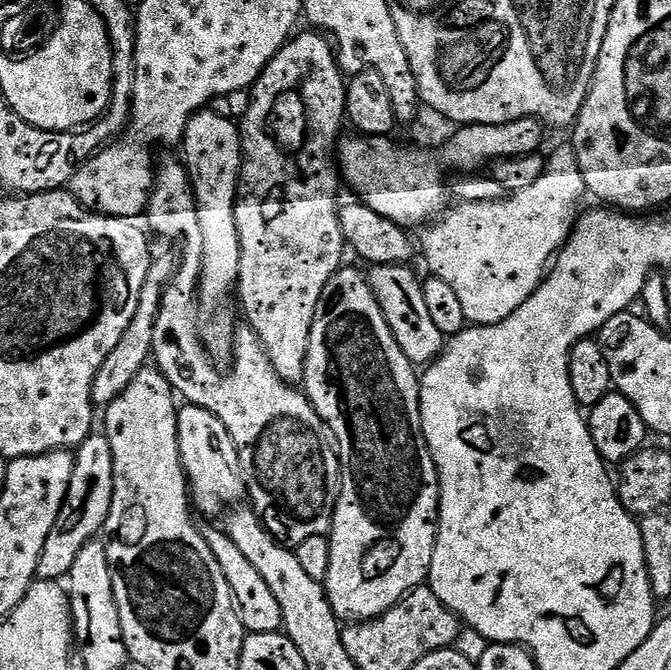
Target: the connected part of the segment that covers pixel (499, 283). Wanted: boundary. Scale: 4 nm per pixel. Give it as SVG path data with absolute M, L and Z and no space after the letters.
M564 142L552 153L547 153L544 173L538 182L534 182L534 186L526 186L526 190L513 192L498 202L453 203L439 219L429 223L423 229L424 260L429 268L427 271L442 278L442 282L450 282L450 287L462 301L462 310L469 325L483 326L502 322L510 318L510 314L514 314L514 310L518 310L518 306L522 306L522 302L526 302L526 298L530 298L530 294L534 294L544 280L546 269L553 263L554 257L576 226L582 212L580 203L587 192L588 187L582 178L582 166L578 166L576 149L571 143Z

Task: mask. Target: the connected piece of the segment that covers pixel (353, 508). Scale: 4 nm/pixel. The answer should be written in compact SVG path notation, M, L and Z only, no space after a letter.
M341 267L330 282L326 282L326 290L322 290L322 302L318 306L318 314L314 318L314 326L310 330L310 350L306 354L306 370L302 391L318 410L322 422L334 430L334 438L340 447L340 496L336 500L336 509L332 515L332 530L329 539L330 566L329 572L322 581L328 601L334 610L337 620L341 622L367 622L378 620L387 614L398 601L403 600L409 592L421 587L428 579L428 571L434 558L436 535L440 529L440 475L436 469L434 458L428 449L428 443L422 430L422 414L420 413L420 376L417 369L402 354L402 346L394 338L386 318L382 314L382 306L374 298L374 290L368 284L367 275L356 268Z

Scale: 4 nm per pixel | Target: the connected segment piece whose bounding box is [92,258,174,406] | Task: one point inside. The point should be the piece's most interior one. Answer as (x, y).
(131, 355)

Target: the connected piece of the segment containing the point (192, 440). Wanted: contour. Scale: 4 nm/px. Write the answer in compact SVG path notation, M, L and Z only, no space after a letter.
M185 403L176 413L178 450L184 474L188 477L190 496L195 507L204 512L220 512L227 504L240 506L249 499L244 467L238 458L238 446L230 438L230 430L210 410Z

